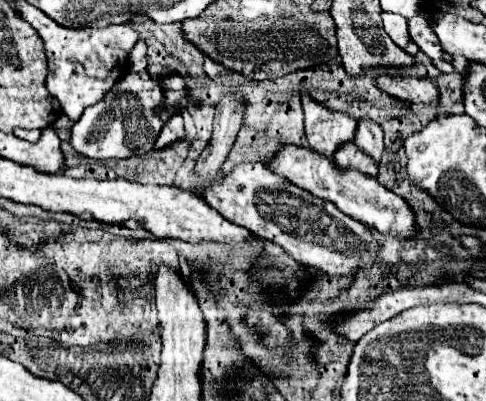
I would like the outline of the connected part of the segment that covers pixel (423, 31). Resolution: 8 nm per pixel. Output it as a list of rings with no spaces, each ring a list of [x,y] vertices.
[[[418,14],[418,16],[408,18],[408,34],[410,34],[412,42],[434,62],[434,66],[438,70],[442,70],[443,73],[456,72],[455,68],[452,68],[452,64],[442,58],[442,46],[438,42],[438,38],[434,36],[434,32],[430,30],[430,24],[424,16]]]

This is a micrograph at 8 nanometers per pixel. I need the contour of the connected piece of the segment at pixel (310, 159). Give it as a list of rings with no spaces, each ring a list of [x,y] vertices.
[[[282,144],[280,150],[274,154],[274,158],[270,158],[266,162],[266,166],[286,178],[288,182],[296,184],[302,190],[308,190],[310,194],[330,200],[332,204],[336,204],[344,214],[352,216],[354,220],[374,226],[378,232],[382,234],[392,234],[392,236],[400,236],[400,238],[408,238],[414,236],[414,214],[410,210],[410,206],[396,196],[394,192],[386,190],[376,178],[364,176],[354,168],[338,168],[334,164],[334,160],[314,152],[312,148],[302,148],[302,146],[294,146],[294,144]]]

